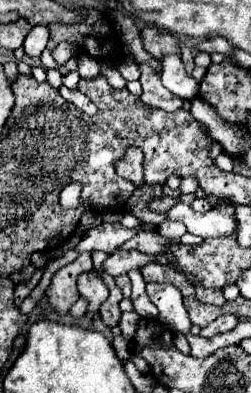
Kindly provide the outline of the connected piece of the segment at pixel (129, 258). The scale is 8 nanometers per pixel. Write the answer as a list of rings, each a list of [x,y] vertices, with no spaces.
[[[117,250],[105,260],[105,272],[113,278],[121,274],[129,274],[131,270],[141,270],[151,262],[151,256],[137,250]]]

